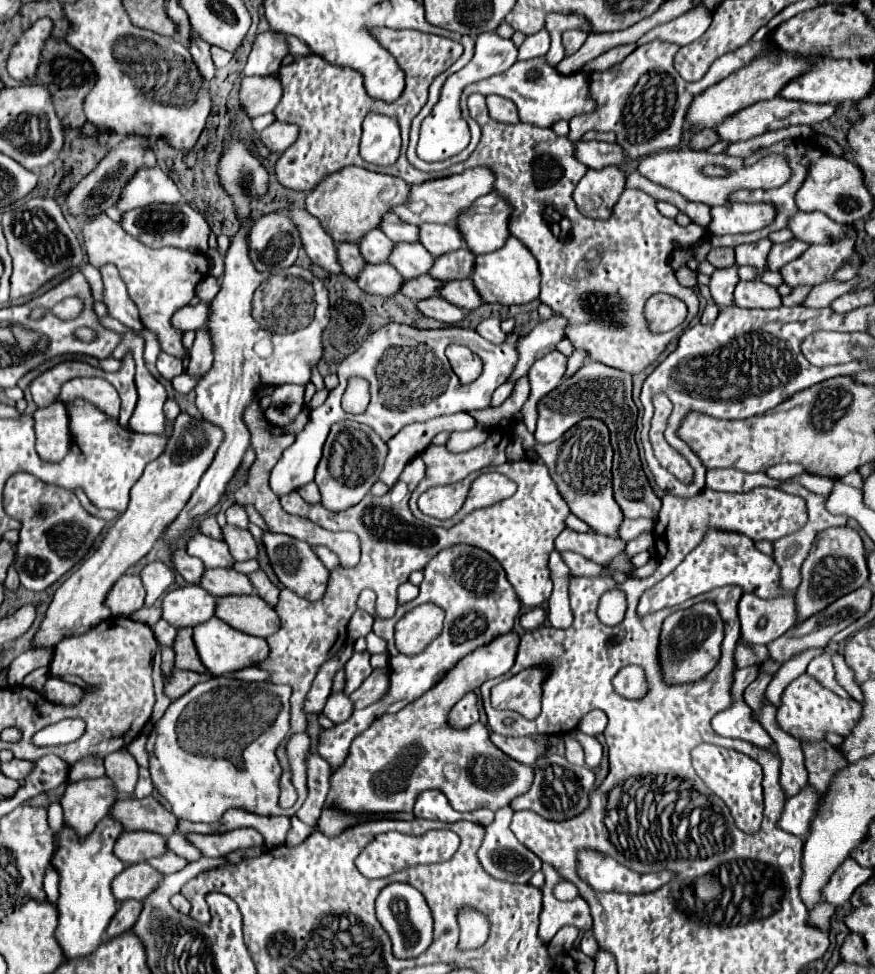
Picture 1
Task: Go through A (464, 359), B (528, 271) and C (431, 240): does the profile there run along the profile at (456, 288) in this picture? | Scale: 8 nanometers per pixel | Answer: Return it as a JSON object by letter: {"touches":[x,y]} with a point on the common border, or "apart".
{"A":"apart","B":{"touches":[476,290]},"C":"apart"}

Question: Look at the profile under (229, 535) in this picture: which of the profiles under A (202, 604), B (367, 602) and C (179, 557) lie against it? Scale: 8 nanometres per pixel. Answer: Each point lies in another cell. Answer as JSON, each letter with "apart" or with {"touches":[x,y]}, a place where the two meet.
{"A":"apart","B":"apart","C":"apart"}

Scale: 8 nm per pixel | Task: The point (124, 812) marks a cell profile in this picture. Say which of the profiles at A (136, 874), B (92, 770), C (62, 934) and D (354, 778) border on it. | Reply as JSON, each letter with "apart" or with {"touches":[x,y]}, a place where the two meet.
{"A":"apart","B":"apart","C":{"touches":[116,821]},"D":"apart"}

